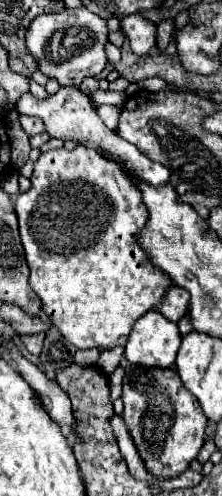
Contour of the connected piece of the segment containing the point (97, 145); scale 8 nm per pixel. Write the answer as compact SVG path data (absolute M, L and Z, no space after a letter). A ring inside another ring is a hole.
M60 87L58 93L50 95L48 99L42 99L42 101L38 101L32 93L24 93L22 99L17 101L16 108L20 114L40 117L46 125L46 133L50 133L53 138L64 139L64 141L70 139L70 141L82 143L86 147L92 147L92 149L104 153L106 157L114 159L126 171L132 171L132 175L144 179L152 185L160 185L160 183L166 183L170 179L170 171L162 163L156 163L156 161L148 159L138 147L124 141L116 131L108 129L102 123L102 119L98 117L96 103L86 93L82 93L78 87Z

